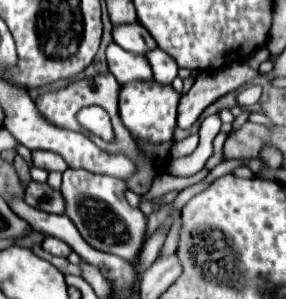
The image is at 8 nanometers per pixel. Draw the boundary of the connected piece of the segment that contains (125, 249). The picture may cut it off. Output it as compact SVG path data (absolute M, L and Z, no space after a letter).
M68 168L62 172L62 196L66 202L66 216L76 224L80 236L96 250L134 260L142 248L146 234L146 216L126 202L128 184L124 180L94 174L88 170Z

